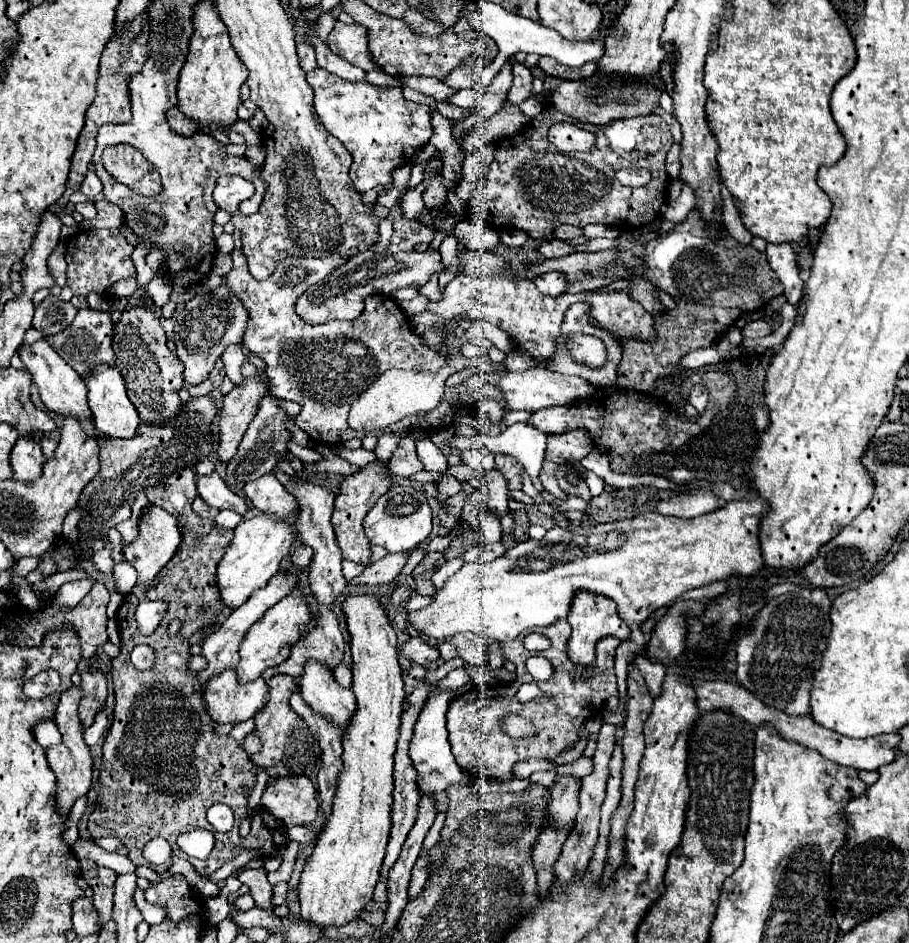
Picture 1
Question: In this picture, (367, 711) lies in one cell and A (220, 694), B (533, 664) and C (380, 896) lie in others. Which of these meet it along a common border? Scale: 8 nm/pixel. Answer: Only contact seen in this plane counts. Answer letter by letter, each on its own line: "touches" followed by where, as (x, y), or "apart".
A: apart
B: apart
C: touches (374, 887)

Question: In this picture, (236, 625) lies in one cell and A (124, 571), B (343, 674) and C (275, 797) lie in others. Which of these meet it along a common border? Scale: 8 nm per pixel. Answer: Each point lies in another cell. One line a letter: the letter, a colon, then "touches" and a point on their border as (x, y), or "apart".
A: apart
B: apart
C: apart

